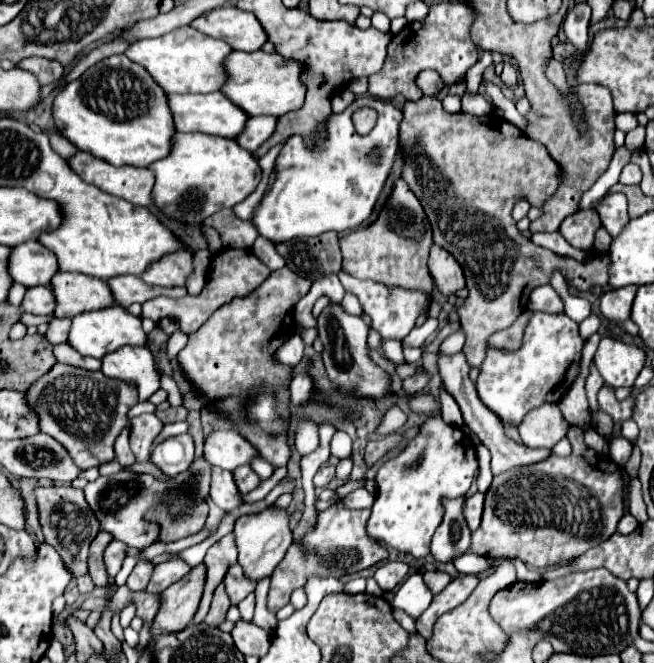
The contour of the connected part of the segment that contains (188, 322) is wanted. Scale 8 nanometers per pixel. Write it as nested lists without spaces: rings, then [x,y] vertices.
[[[222,248],[220,252],[214,254],[214,258],[210,262],[210,270],[206,274],[206,284],[198,296],[190,296],[190,294],[186,294],[182,298],[158,296],[158,298],[152,298],[142,304],[142,314],[144,314],[144,318],[150,318],[154,322],[158,322],[162,318],[174,318],[178,322],[178,326],[182,326],[182,332],[192,334],[214,314],[214,310],[218,310],[222,304],[230,302],[236,296],[250,294],[268,276],[270,276],[270,268],[266,264],[262,264],[252,254],[252,250],[248,250],[248,248],[242,248],[242,250]]]

